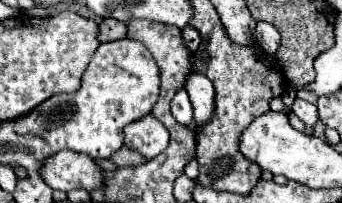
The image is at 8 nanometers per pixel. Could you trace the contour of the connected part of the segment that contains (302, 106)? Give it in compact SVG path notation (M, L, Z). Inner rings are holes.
M294 99L292 111L294 111L306 125L314 125L314 123L318 121L318 109L316 109L316 105L312 105L312 103L308 103L308 101Z

